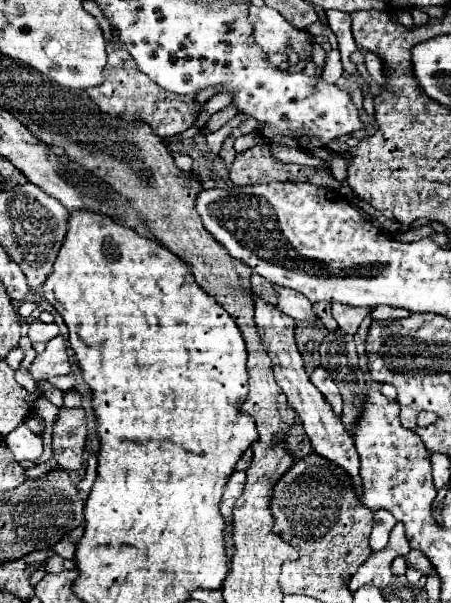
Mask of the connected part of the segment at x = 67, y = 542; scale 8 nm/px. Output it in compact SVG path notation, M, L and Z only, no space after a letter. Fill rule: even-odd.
M76 527L76 529L70 531L66 537L62 537L52 549L54 549L60 557L64 557L64 559L74 559L74 545L76 545L78 539L82 537L82 533L84 533L84 529L82 529L82 527Z

